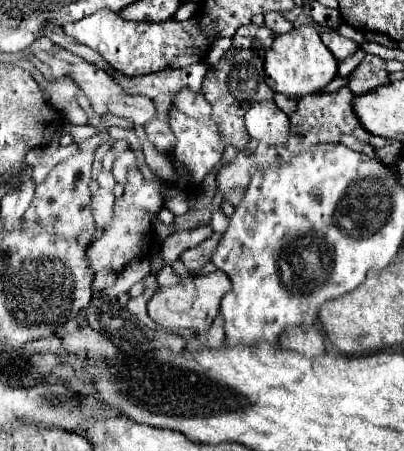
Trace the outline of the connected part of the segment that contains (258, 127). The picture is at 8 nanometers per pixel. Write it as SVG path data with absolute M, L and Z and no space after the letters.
M259 102L245 114L245 124L251 138L279 144L289 136L289 116L283 114L275 102Z

